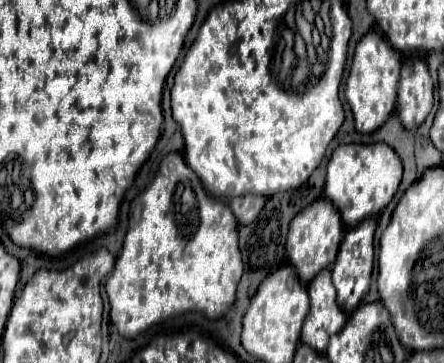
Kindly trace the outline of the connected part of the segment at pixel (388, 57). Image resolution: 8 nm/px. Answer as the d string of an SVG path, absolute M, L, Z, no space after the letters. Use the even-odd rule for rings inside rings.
M371 30L369 34L361 38L361 42L355 48L351 72L345 84L345 100L351 106L357 132L369 134L369 132L379 130L389 118L389 114L393 112L395 102L397 102L399 68L401 68L401 62L399 62L397 52L391 50L389 42L377 30Z

